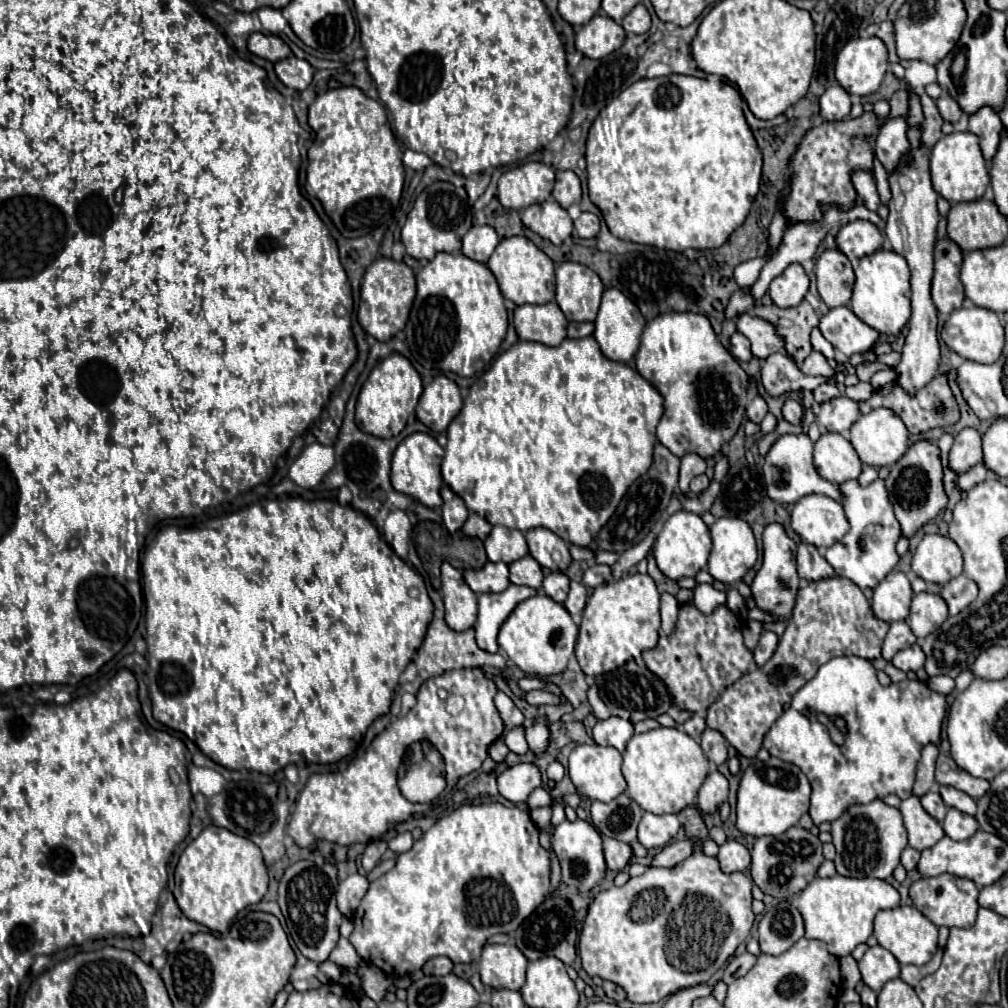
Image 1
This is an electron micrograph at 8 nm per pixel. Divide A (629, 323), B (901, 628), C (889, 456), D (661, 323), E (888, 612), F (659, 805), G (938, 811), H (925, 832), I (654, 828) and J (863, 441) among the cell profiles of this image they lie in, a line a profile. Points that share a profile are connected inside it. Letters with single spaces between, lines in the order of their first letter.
A
B
C J
D
E
F
G
H
I

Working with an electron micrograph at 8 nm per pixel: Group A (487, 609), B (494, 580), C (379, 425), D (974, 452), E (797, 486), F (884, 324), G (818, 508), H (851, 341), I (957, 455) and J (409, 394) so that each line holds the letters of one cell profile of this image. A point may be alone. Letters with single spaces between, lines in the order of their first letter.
A
B
C J
D I
E
F
G
H

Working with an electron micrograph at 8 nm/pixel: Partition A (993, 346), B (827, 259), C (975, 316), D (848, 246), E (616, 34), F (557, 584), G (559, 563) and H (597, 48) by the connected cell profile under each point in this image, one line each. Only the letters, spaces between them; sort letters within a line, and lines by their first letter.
A C
B
D
E H
F
G

